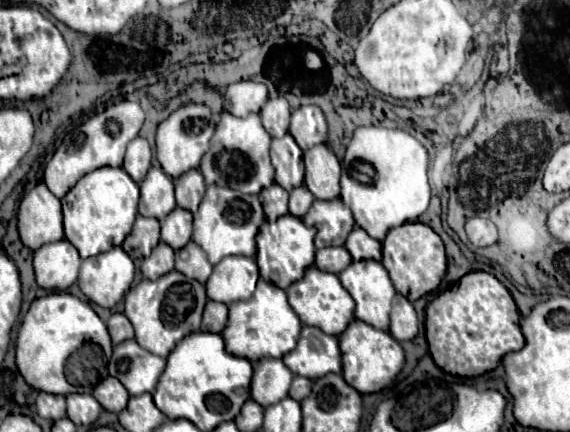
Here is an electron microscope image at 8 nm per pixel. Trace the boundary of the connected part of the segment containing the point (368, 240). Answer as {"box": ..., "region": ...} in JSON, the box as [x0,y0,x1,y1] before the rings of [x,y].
{"box":[344,227,382,261],"region":[[[354,227],[352,233],[348,235],[344,247],[350,251],[352,259],[354,261],[360,261],[360,259],[374,259],[374,261],[380,261],[380,251],[382,251],[382,245],[380,241],[372,239],[364,229],[360,227]]]}

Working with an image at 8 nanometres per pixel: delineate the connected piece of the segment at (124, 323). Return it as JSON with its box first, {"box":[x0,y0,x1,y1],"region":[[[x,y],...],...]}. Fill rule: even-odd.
{"box":[106,313,134,345],"region":[[[114,313],[114,315],[108,319],[106,325],[108,325],[108,331],[110,331],[110,335],[112,335],[112,343],[114,343],[114,345],[118,345],[118,343],[134,337],[132,323],[130,323],[128,317],[122,315],[122,313]]]}

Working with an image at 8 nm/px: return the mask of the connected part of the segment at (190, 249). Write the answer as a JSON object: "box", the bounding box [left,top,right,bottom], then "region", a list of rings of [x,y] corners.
{"box":[176,241,212,283],"region":[[[190,241],[186,247],[176,251],[176,271],[186,275],[188,279],[206,283],[208,277],[212,275],[212,265],[206,259],[204,251]]]}

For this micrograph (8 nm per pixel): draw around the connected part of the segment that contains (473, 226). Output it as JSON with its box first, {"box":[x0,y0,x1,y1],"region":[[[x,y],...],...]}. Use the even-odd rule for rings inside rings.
{"box":[466,217,498,247],"region":[[[470,217],[466,219],[466,235],[470,239],[472,245],[476,247],[488,247],[494,245],[498,239],[498,231],[496,225],[490,219],[480,219],[480,217]]]}

